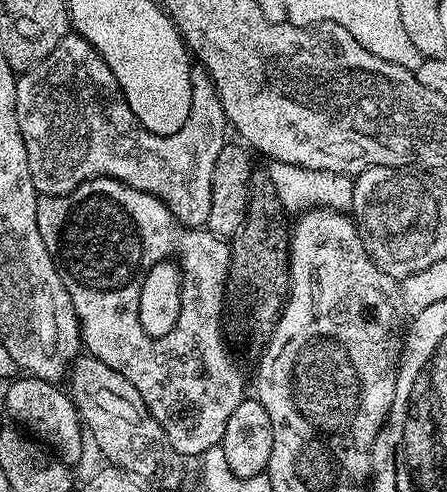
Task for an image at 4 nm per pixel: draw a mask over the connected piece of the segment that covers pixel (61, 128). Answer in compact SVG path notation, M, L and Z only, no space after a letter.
M70 32L55 48L55 52L51 52L51 56L47 56L38 66L32 66L30 70L24 71L17 78L17 119L19 120L19 132L23 136L23 144L27 148L27 168L31 168L31 180L35 184L38 195L59 196L79 188L79 184L83 184L92 178L114 178L131 188L155 196L186 228L201 228L208 223L209 213L211 212L211 176L215 176L215 160L219 156L219 152L223 152L223 148L227 145L227 138L225 138L227 123L223 112L223 104L219 104L215 84L206 70L194 69L191 112L187 116L187 124L183 124L183 128L179 128L179 132L175 132L171 136L159 136L155 132L147 132L147 128L143 128L143 124L139 124L135 112L129 107L123 92L119 88L119 80L115 80L115 72L111 72L111 68L107 66L107 60L103 60L103 56L87 39L82 38L76 32Z

